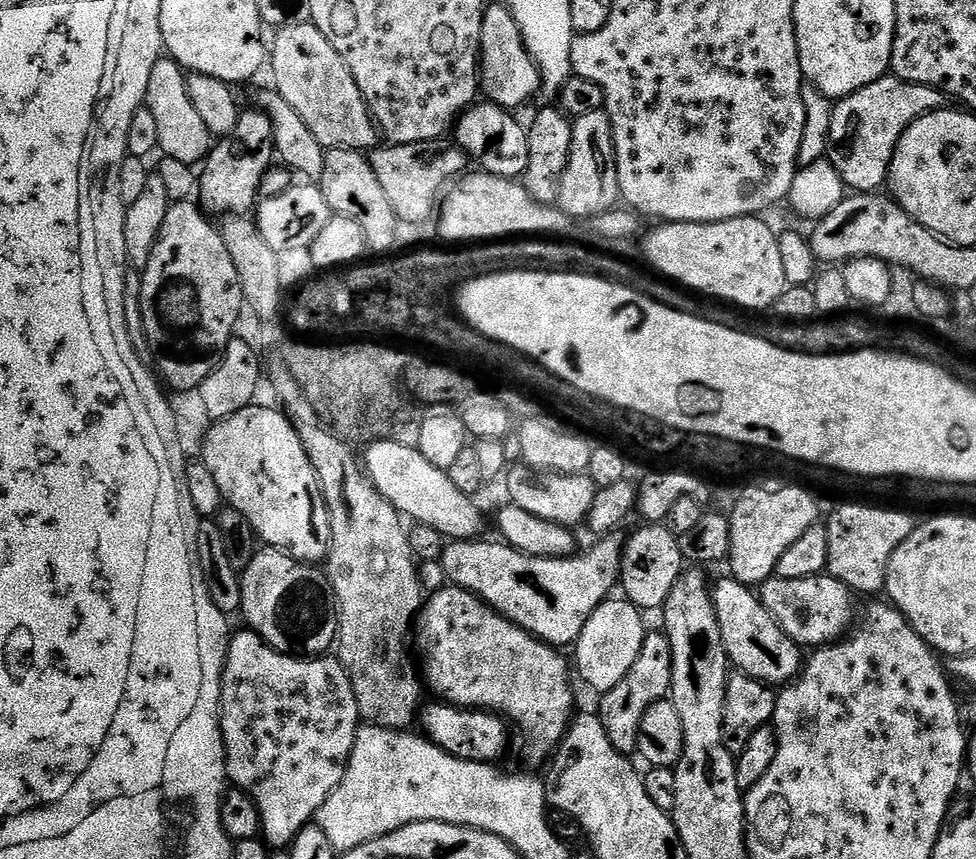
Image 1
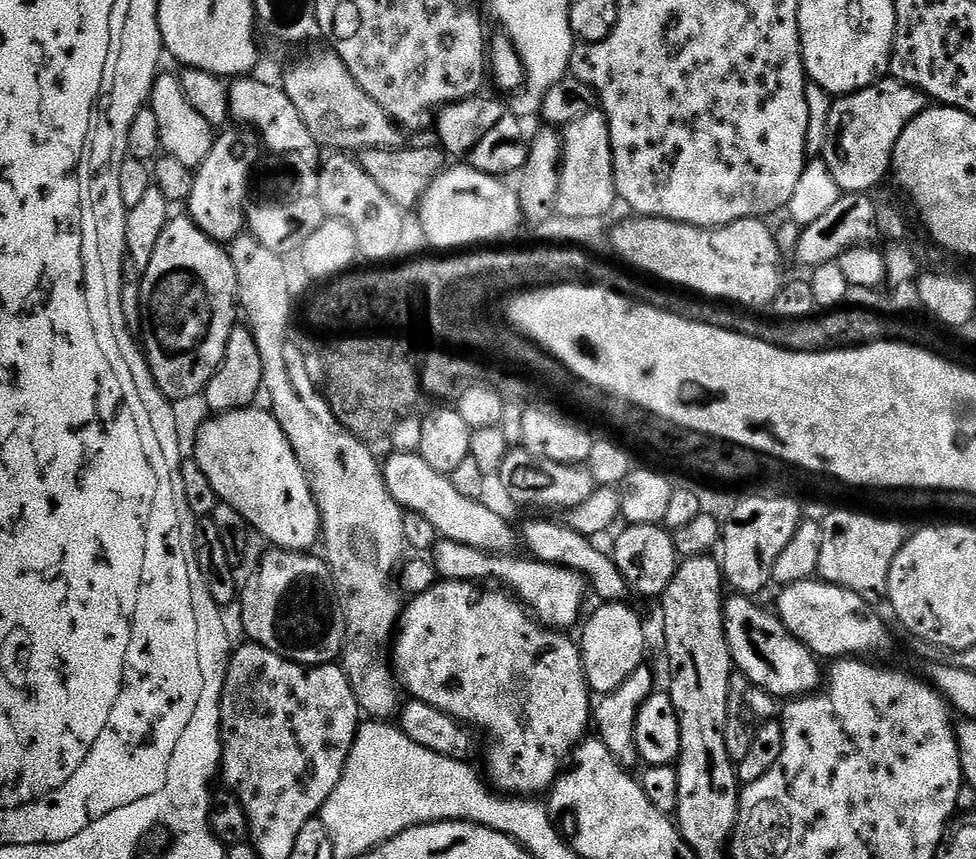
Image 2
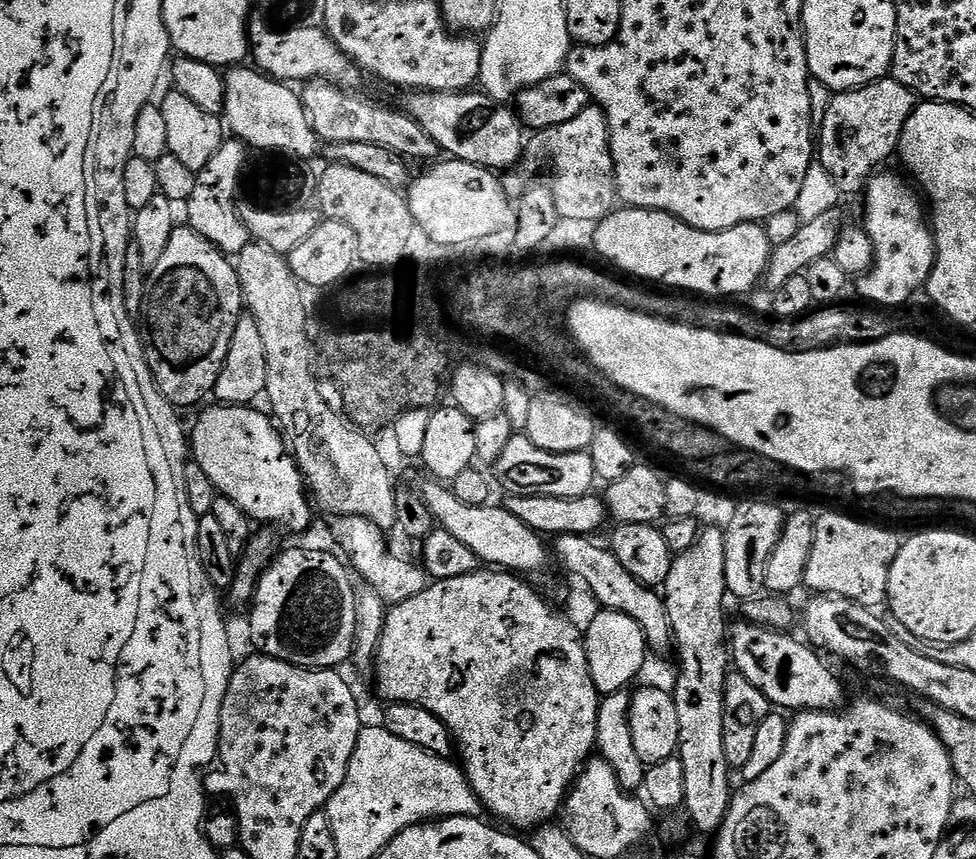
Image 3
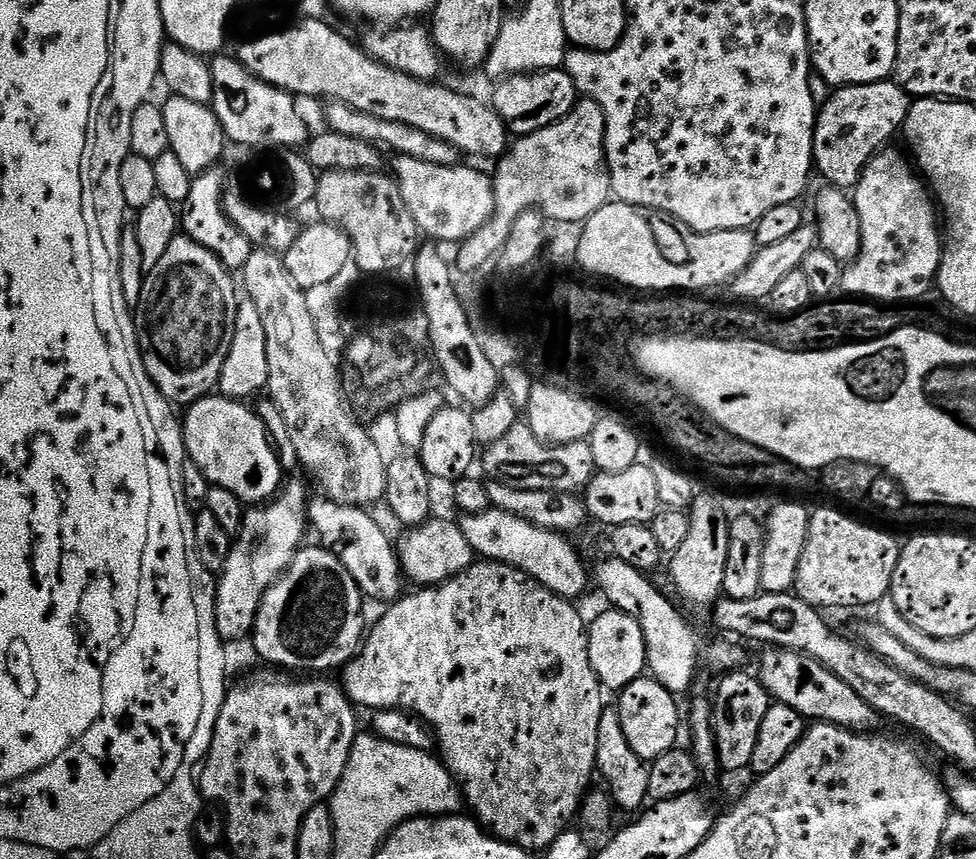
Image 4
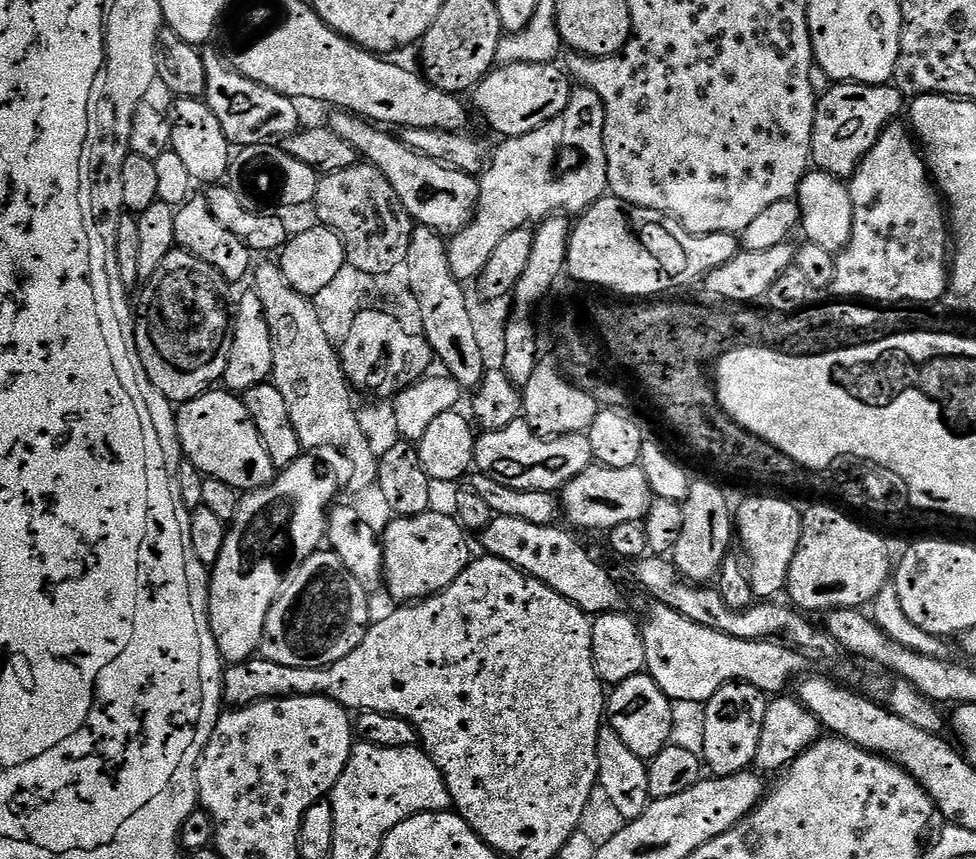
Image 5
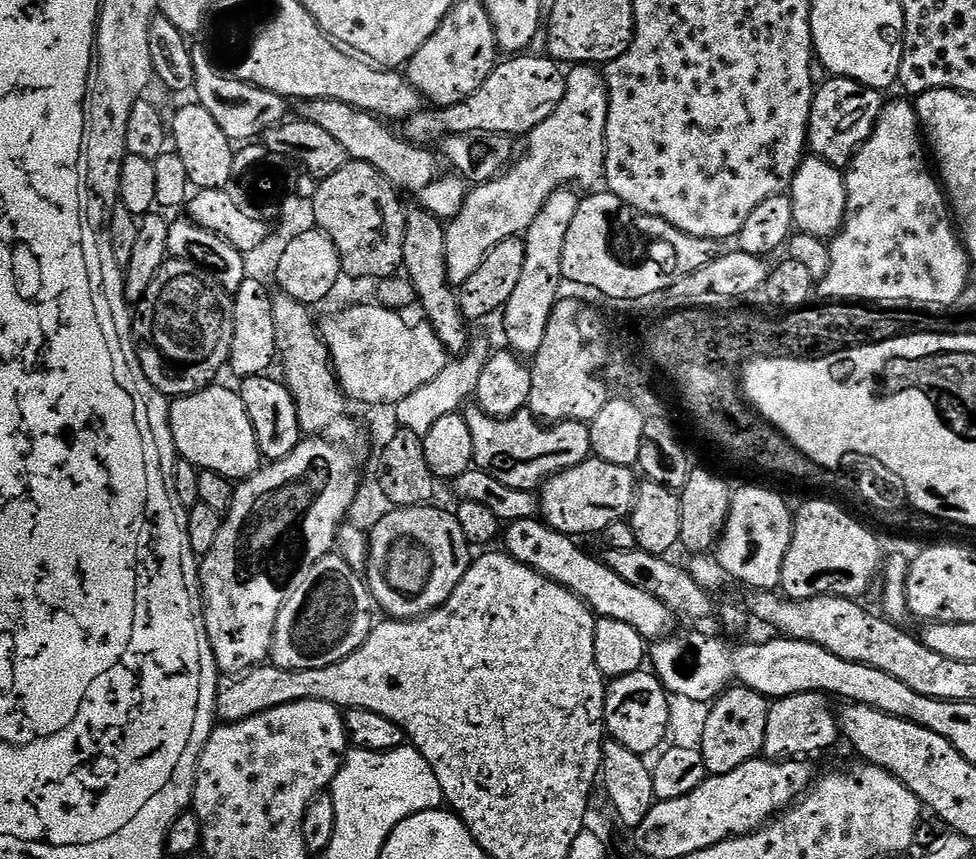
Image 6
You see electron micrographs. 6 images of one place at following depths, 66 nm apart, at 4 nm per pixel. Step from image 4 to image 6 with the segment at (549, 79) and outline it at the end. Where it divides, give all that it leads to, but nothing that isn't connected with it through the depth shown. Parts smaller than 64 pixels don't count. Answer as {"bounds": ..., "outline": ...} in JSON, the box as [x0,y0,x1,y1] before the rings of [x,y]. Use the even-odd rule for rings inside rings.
{"bounds":[402,54,568,146],"outline":[[[516,54],[511,58],[504,58],[497,63],[495,70],[490,74],[490,78],[486,78],[486,82],[478,90],[474,90],[474,94],[468,100],[462,101],[461,104],[455,104],[449,108],[431,107],[427,110],[421,110],[413,116],[409,116],[402,124],[402,135],[405,140],[409,140],[411,144],[419,144],[421,146],[431,145],[433,142],[444,140],[447,136],[454,134],[470,134],[471,132],[500,132],[503,136],[513,138],[523,137],[529,132],[533,132],[538,126],[542,126],[542,122],[546,122],[546,118],[550,118],[550,114],[554,114],[554,110],[558,110],[558,102],[562,102],[562,98],[568,89],[568,81],[566,72],[557,61],[553,60],[547,54],[541,56],[532,56],[533,54]]]}

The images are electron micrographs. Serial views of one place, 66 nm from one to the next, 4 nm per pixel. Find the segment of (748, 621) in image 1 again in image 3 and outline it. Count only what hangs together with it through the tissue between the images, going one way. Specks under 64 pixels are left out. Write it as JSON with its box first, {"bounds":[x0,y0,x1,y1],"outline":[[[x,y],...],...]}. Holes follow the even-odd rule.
{"bounds":[730,623,845,714],"outline":[[[739,623],[730,628],[731,663],[739,675],[745,676],[765,696],[769,705],[780,710],[793,708],[791,711],[796,714],[834,712],[845,707],[843,682],[828,669],[829,661],[811,643],[803,644],[788,632]]]}

